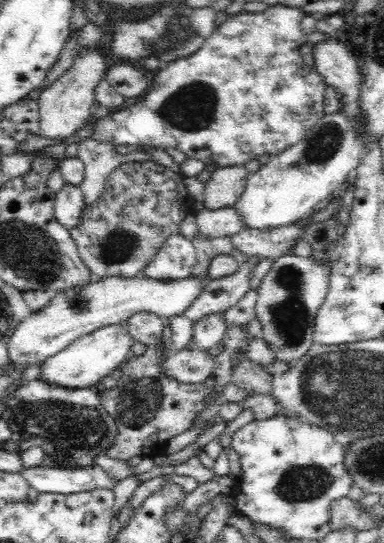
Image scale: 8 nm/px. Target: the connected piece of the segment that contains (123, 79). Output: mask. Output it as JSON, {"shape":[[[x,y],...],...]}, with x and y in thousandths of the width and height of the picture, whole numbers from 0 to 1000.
{"shape":[[[313,112],[307,120],[286,123],[271,136],[271,145],[302,171],[315,173],[315,177],[326,180],[362,180],[378,175],[378,166],[383,166],[383,158],[388,158],[388,151],[383,151],[372,138],[372,129],[341,114],[328,116]]]}

